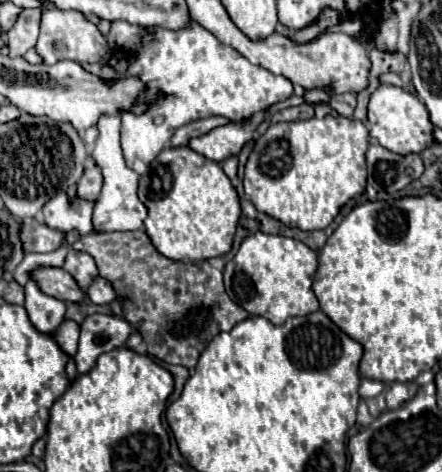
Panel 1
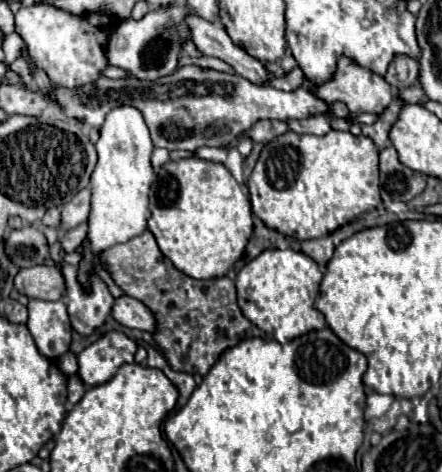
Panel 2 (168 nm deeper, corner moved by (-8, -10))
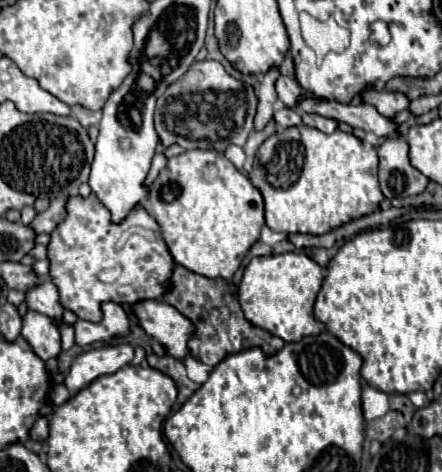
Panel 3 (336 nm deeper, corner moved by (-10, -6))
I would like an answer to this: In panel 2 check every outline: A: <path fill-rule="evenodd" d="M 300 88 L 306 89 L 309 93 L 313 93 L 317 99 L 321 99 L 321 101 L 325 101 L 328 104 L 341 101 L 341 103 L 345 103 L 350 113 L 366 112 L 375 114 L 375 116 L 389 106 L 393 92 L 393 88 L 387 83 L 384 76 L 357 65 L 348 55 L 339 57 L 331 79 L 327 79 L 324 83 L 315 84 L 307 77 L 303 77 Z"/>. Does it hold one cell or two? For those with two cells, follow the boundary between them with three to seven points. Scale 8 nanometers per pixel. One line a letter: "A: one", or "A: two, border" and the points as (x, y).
A: one

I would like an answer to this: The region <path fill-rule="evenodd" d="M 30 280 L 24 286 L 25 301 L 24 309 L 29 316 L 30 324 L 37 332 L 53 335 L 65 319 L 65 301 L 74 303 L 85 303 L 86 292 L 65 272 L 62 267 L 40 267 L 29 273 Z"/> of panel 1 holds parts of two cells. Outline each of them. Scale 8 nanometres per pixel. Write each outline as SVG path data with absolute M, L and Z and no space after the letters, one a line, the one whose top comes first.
M62 267L35 268L29 273L29 278L37 284L42 293L55 299L80 304L87 300L86 292L79 288L73 277L70 277Z
M32 280L24 286L24 309L37 332L53 335L65 319L65 302L45 295Z

